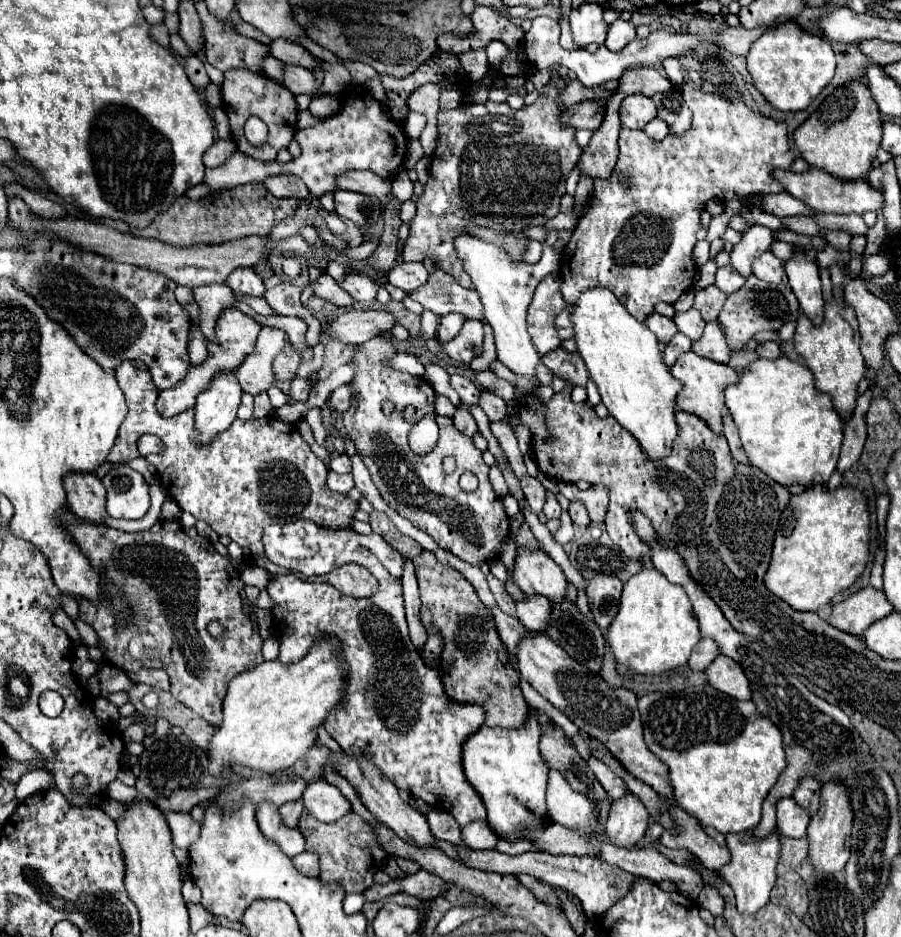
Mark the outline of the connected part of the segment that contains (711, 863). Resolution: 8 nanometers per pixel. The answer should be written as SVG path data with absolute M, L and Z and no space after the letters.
M661 798L661 802L665 808L669 808L669 812L673 814L673 818L677 822L677 828L663 832L663 836L661 836L663 846L673 848L673 850L687 848L709 870L719 870L721 866L725 866L731 860L727 846L719 846L713 838L709 838L703 832L703 828L697 824L695 818L691 818L679 806L667 804L665 798Z

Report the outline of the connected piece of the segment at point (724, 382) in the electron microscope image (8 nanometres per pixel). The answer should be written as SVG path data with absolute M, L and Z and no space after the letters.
M687 352L679 356L679 360L671 366L671 374L683 382L683 390L677 396L677 408L699 416L715 434L723 436L723 408L725 408L723 392L727 386L739 382L739 374L731 366L697 356L695 352Z

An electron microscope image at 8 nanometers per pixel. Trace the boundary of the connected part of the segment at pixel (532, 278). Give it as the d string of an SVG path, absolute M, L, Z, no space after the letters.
M459 236L455 240L459 258L463 260L463 266L467 274L471 276L475 290L479 292L485 308L485 318L491 324L495 332L495 346L497 346L497 358L517 376L523 376L531 380L533 386L539 386L539 380L535 376L535 370L541 362L541 354L535 350L531 336L527 334L527 304L531 302L531 292L539 284L541 278L545 278L551 272L557 272L561 268L561 256L547 244L543 244L543 256L537 264L513 264L503 250L499 250L493 244L487 244L479 240L477 236Z

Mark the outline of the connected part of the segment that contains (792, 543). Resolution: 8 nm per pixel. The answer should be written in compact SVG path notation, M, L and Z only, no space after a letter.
M815 484L813 488L791 496L791 502L783 510L775 534L773 556L765 576L767 588L791 604L795 610L817 612L821 606L829 604L837 592L849 588L865 570L869 560L869 530L869 506L861 490L855 490L851 486L837 486L835 490L827 490Z

